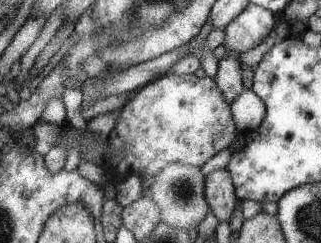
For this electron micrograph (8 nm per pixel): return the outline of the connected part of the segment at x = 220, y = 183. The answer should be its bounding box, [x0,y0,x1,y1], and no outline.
[205,169,240,222]

